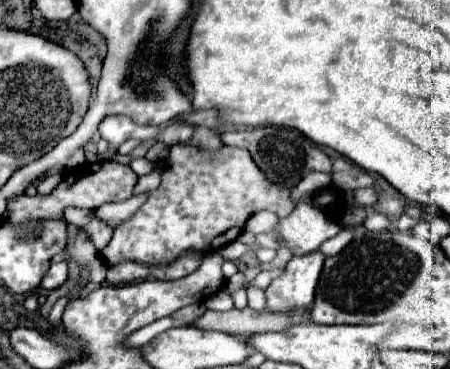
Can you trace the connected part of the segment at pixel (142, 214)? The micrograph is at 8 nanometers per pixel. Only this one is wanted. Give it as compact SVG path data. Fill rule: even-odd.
M175 145L169 153L169 165L161 175L161 185L149 193L149 199L133 217L115 229L111 243L101 255L109 265L121 259L165 265L187 249L209 251L225 247L241 235L249 215L259 209L269 209L285 217L293 207L295 203L289 197L289 189L269 183L265 175L259 173L249 151L229 145L215 151ZM231 229L233 235L225 237Z

